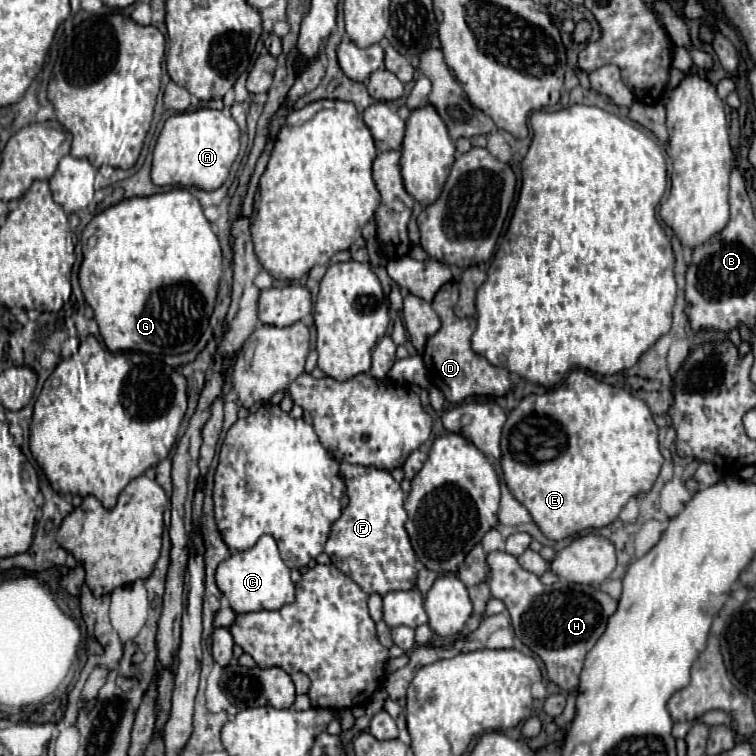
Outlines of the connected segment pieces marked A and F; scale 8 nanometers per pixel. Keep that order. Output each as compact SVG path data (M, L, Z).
M197 109L171 115L155 143L151 181L155 185L195 185L205 191L219 189L239 153L239 125L225 111Z
M341 463L341 475L347 485L349 505L341 519L333 523L325 553L333 565L349 575L365 593L385 595L393 589L413 589L415 555L405 531L407 513L403 509L403 491L389 471L365 465Z

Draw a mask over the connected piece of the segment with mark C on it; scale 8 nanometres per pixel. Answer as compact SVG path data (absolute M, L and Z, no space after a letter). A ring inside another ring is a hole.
M263 535L251 549L233 553L221 567L217 567L217 585L221 593L229 599L229 605L235 613L249 611L277 611L287 603L295 601L295 585L291 581L289 567L283 563L277 541L271 535Z

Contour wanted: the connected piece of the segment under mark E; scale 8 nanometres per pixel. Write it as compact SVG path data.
M573 369L563 385L559 385L559 387L555 387L555 389L543 393L543 395L527 395L507 417L507 423L503 427L501 451L503 451L501 467L503 467L503 477L505 477L505 483L507 483L509 491L515 495L515 499L523 507L527 507L527 511L531 513L531 517L539 525L539 529L545 533L545 537L549 537L553 541L567 539L567 537L571 537L571 535L575 535L583 529L599 529L599 527L605 527L611 521L615 521L619 511L625 507L625 503L631 497L637 497L641 493L651 491L651 487L653 487L653 483L655 483L655 479L661 471L661 465L663 465L663 455L659 451L659 427L655 425L647 403L633 397L625 389L617 389L613 385L607 385L607 383L595 379L591 373L587 373L583 369Z

